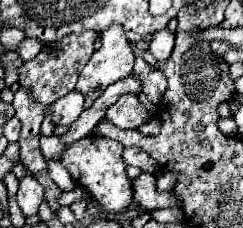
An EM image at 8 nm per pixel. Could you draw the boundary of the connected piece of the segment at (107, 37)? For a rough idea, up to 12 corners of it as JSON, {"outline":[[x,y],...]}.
{"outline":[[123,27],[101,33],[75,89],[85,107],[133,69]]}

